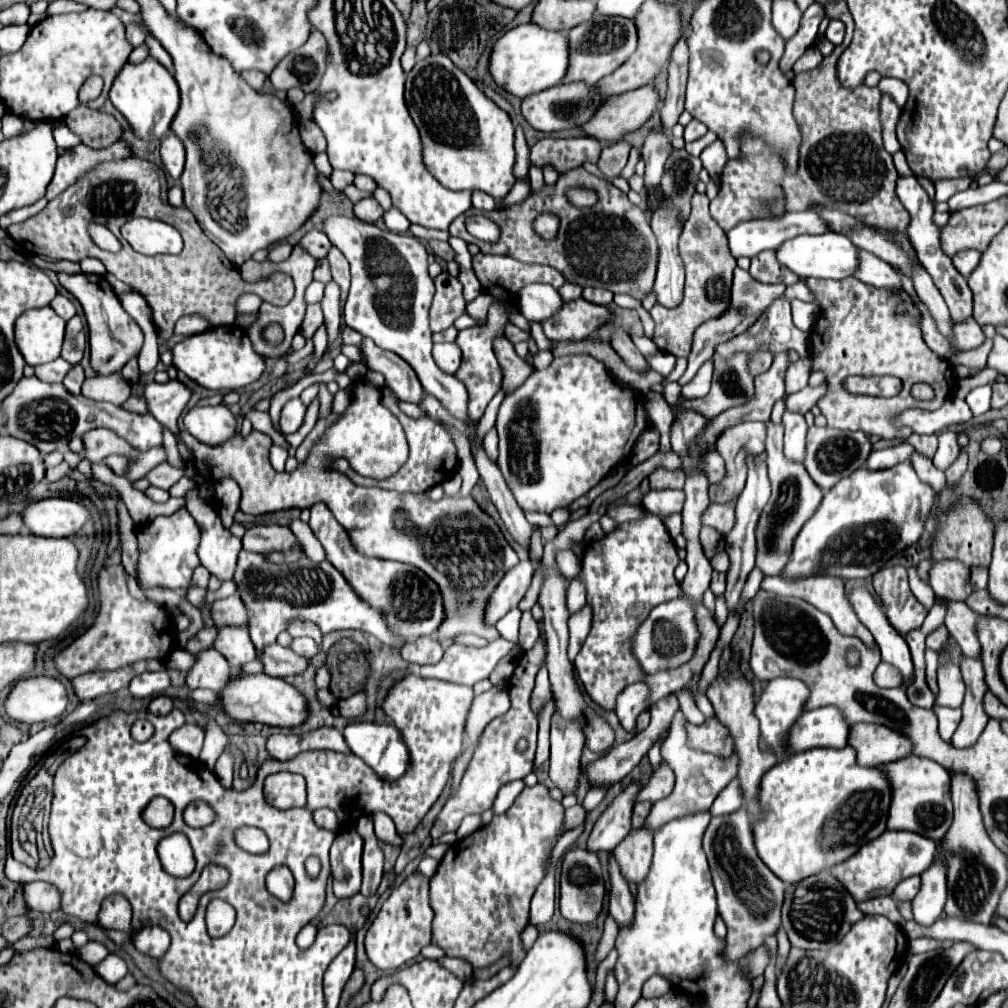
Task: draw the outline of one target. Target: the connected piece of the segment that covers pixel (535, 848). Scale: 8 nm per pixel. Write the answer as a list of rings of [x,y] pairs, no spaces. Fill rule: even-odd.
[[[538,783],[534,787],[524,787],[506,813],[496,815],[488,825],[450,845],[438,865],[436,875],[430,879],[430,905],[434,911],[432,945],[440,947],[448,957],[468,961],[472,969],[490,967],[506,955],[510,957],[510,965],[518,967],[526,955],[520,935],[528,925],[530,899],[538,883],[544,879],[544,863],[550,845],[562,827],[562,819],[562,803],[554,801],[548,787]]]

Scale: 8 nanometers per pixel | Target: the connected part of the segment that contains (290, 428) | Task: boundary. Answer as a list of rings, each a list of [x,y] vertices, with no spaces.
[[[296,397],[290,399],[284,409],[282,409],[282,417],[280,417],[280,435],[290,435],[294,431],[298,431],[298,427],[304,421],[304,413],[306,413],[306,405]]]

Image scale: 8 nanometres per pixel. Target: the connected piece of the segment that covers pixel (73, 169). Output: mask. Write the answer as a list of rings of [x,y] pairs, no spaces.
[[[116,141],[112,147],[98,149],[98,151],[86,145],[76,145],[76,147],[66,149],[58,157],[54,177],[46,191],[46,199],[50,201],[58,197],[66,187],[82,179],[82,175],[86,175],[86,171],[92,171],[98,163],[112,161],[112,159],[128,159],[128,157],[132,157],[132,149],[126,141]]]

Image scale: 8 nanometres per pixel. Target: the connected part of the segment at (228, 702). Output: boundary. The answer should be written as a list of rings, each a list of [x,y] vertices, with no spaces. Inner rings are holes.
[[[264,673],[258,675],[234,675],[230,683],[220,691],[222,711],[240,723],[266,723],[278,727],[294,727],[306,721],[306,703],[304,697],[288,685],[284,679],[268,677]]]

